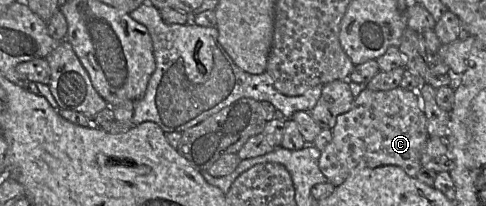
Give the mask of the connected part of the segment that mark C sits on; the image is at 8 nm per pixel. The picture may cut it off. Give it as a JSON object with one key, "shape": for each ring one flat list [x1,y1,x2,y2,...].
{"shape":[[400,86,385,91,366,87,355,97,351,109,337,117,332,139,321,151,319,168,335,187,356,167,395,165,415,178,422,168,421,155,428,139,427,120,417,91]]}

